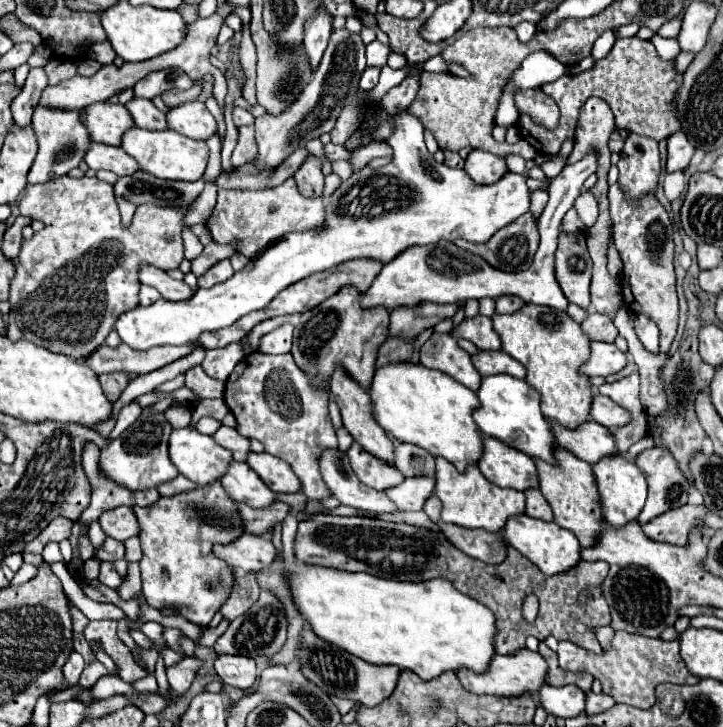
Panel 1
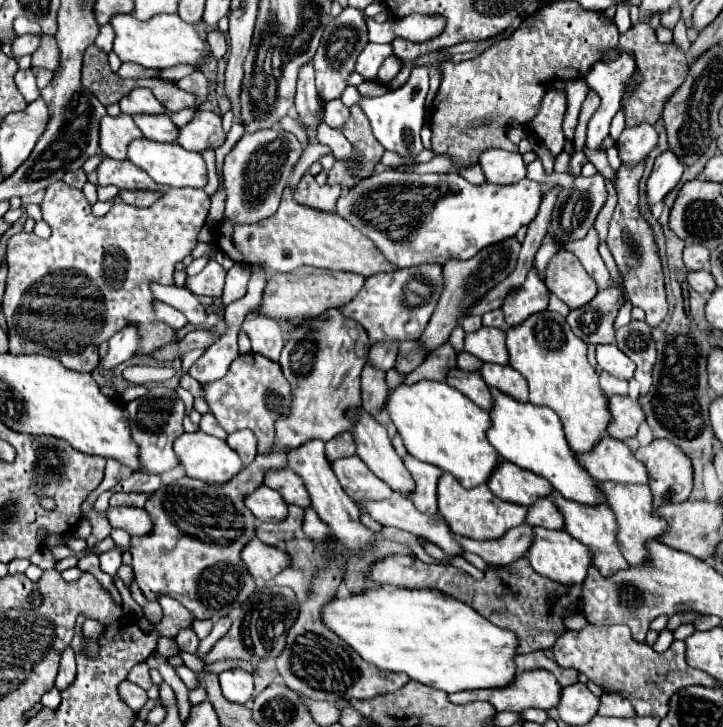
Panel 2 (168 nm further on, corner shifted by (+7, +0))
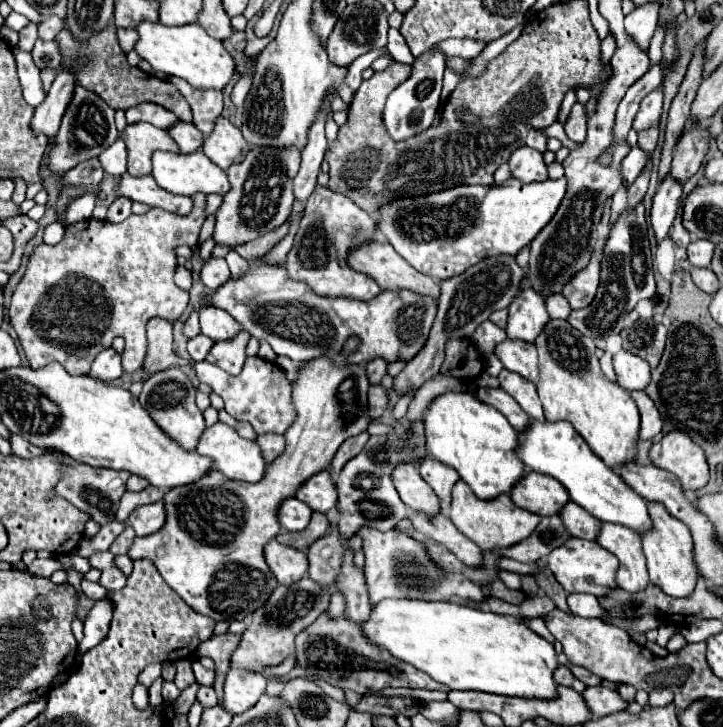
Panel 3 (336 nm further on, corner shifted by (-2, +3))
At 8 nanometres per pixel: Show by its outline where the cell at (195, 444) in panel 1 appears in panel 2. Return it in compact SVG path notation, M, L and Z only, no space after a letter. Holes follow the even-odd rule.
M202 430L178 436L174 440L174 452L186 468L186 476L208 484L226 482L242 470L238 454L224 440Z

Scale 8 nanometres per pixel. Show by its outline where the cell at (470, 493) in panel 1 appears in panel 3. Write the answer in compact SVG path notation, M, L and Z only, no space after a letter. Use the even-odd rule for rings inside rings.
M459 481L453 487L453 501L451 501L451 509L449 509L449 519L463 535L467 535L471 541L475 541L483 551L505 549L505 547L511 547L523 539L527 539L541 521L539 515L519 509L511 501L509 495L499 495L497 499L481 501L479 497L475 497L475 493L469 489L469 485L465 481Z

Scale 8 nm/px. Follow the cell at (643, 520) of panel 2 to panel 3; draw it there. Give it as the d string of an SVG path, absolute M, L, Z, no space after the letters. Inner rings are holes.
M647 503L651 521L653 521L653 529L641 535L643 541L643 551L647 557L647 569L649 569L649 577L651 583L655 587L659 587L665 595L673 595L675 599L687 597L691 595L691 591L697 585L697 565L693 559L693 539L689 533L689 527L679 523L679 519L671 517L661 503Z

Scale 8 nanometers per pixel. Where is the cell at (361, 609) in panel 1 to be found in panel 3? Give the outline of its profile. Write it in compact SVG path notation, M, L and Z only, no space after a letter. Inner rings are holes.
M383 599L379 601L367 623L363 623L363 633L371 639L371 643L385 647L393 657L411 663L413 667L417 667L419 671L425 671L429 677L433 677L435 681L447 685L449 689L459 689L459 691L483 691L483 693L495 693L495 695L505 695L505 697L525 697L525 699L555 699L557 697L557 681L553 679L553 671L559 667L557 661L557 653L553 649L553 643L545 641L543 637L539 637L535 631L531 631L523 619L519 617L511 617L511 615L497 615L491 611L479 611L475 607L467 607L467 605L459 605L459 603L451 603L451 601L415 601L415 599Z

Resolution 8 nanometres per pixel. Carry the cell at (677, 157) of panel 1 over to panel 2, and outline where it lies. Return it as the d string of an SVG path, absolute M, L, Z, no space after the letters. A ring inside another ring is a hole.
M666 150L656 158L654 170L646 184L646 194L648 194L650 206L654 202L662 200L678 184L682 172L684 172L684 166L682 166L682 162L678 162L678 158L674 158L672 150Z

